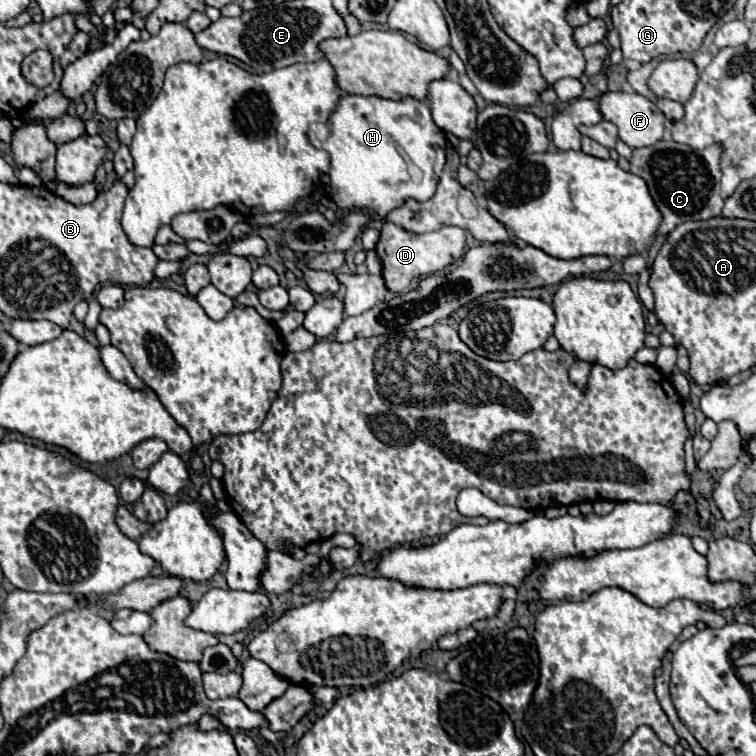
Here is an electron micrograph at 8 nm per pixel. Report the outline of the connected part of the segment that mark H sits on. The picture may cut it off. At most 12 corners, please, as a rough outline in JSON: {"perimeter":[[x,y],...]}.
{"perimeter":[[343,95],[329,195],[377,215],[427,201],[445,133],[415,97]]}

